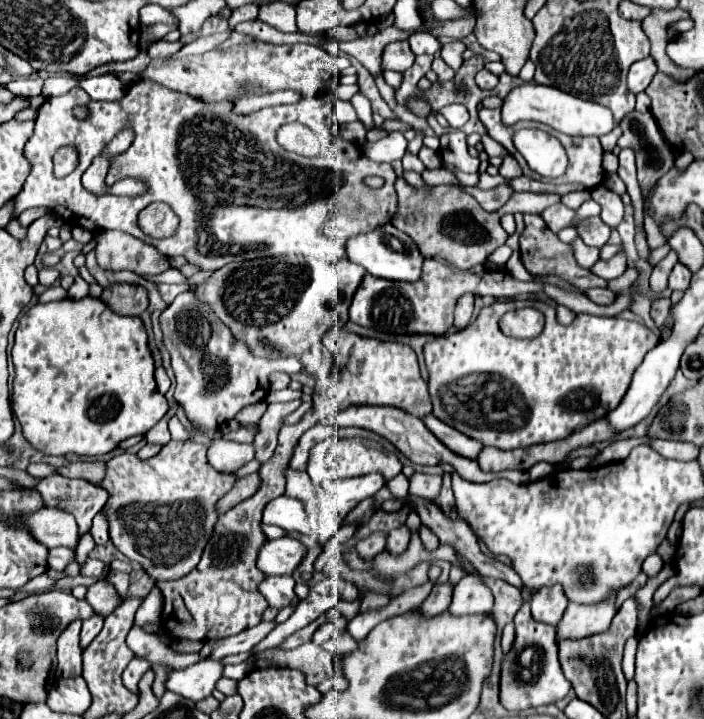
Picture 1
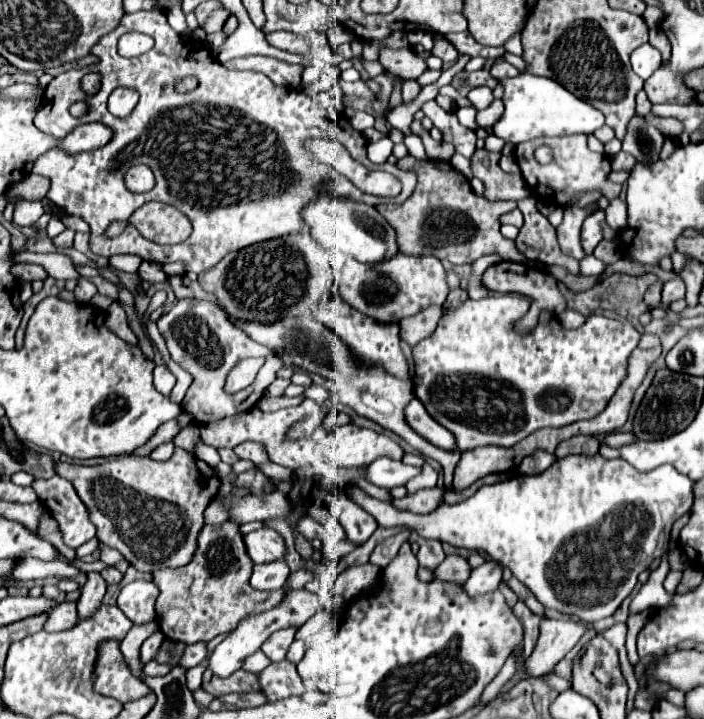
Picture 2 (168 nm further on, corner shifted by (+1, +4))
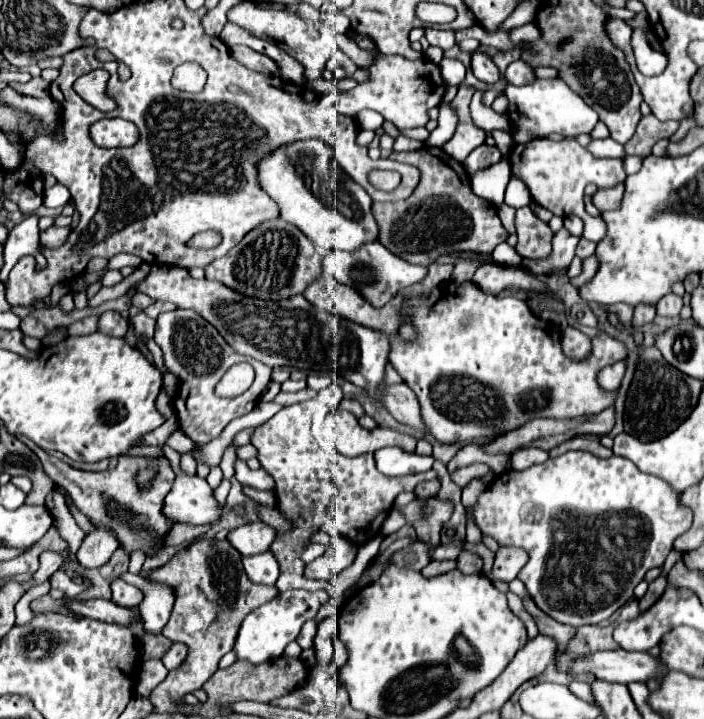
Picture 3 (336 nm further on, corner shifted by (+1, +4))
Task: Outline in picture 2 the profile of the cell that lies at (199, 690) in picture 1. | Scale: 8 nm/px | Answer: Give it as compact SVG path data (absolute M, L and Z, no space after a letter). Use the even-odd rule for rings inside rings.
M305 588L301 590L291 590L283 602L267 612L259 612L259 614L249 614L245 616L239 626L215 648L215 654L211 656L211 664L209 664L209 670L213 670L213 674L217 676L231 676L233 672L241 670L243 662L247 656L255 654L261 650L261 644L277 630L283 630L283 628L301 628L315 612L321 610L321 604L319 604L319 598L311 592L307 592Z

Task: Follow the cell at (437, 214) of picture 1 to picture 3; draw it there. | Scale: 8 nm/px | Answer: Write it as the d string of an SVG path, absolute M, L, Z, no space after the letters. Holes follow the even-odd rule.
M423 146L421 150L415 150L415 152L393 152L391 158L411 164L411 166L417 166L421 170L421 182L407 200L373 204L373 216L379 224L379 242L387 250L395 252L397 256L401 256L403 260L407 260L411 264L429 266L439 256L445 256L445 254L461 254L461 252L491 254L497 244L507 240L509 234L497 216L497 208L491 202L487 202L471 192L467 170L463 168L461 162L451 160L451 156L447 156L447 152L443 152L443 148Z

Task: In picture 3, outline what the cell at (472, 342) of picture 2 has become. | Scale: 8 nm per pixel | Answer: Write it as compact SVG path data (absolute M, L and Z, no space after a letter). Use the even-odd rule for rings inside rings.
M443 282L435 286L425 300L413 300L409 308L413 310L409 310L411 314L407 314L405 322L415 324L419 336L413 342L403 342L399 334L395 334L395 338L391 336L389 362L417 394L423 420L441 444L475 444L513 432L533 418L571 420L599 414L615 404L617 390L603 390L597 382L597 374L601 368L627 358L627 346L607 332L599 332L591 338L589 356L573 360L561 348L561 330L533 316L525 300L513 294L485 294L473 282Z

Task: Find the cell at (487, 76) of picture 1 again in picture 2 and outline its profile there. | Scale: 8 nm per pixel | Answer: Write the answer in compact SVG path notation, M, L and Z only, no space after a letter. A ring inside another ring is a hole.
M497 60L491 68L491 76L497 78L497 80L505 78L505 76L517 76L517 74L519 74L519 70L515 66L511 66L509 62L505 62L505 60Z

